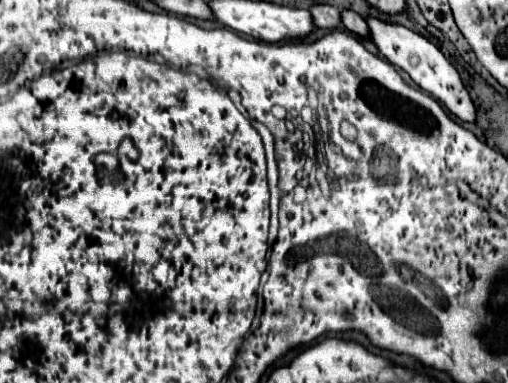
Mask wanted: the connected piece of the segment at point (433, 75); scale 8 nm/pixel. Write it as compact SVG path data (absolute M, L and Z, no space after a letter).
M366 18L370 30L372 30L372 40L378 46L378 50L386 56L386 60L398 68L402 68L404 72L410 74L410 78L430 96L434 96L438 102L442 102L452 114L456 114L456 118L460 118L462 122L476 122L476 108L474 102L468 94L468 90L464 88L460 74L456 72L456 68L446 60L446 56L432 44L428 42L424 36L408 30L406 26L394 24L394 22L384 22L378 18Z

